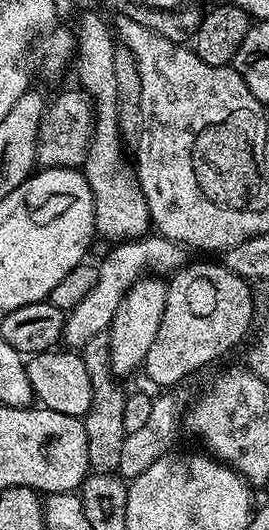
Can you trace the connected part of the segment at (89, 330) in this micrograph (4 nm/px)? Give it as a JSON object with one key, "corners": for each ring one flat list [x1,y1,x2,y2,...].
{"corners":[[161,236,150,237,132,238,109,247,111,250,103,256,102,262,97,263,98,275,92,292,88,292,88,296,84,296,84,300,80,300,80,304,76,304,76,308,72,308,66,314,62,342,67,347,81,348,92,336,109,331,112,316,120,300,130,291,132,284,136,284,136,280,149,274,170,276,187,265,187,247]]}

